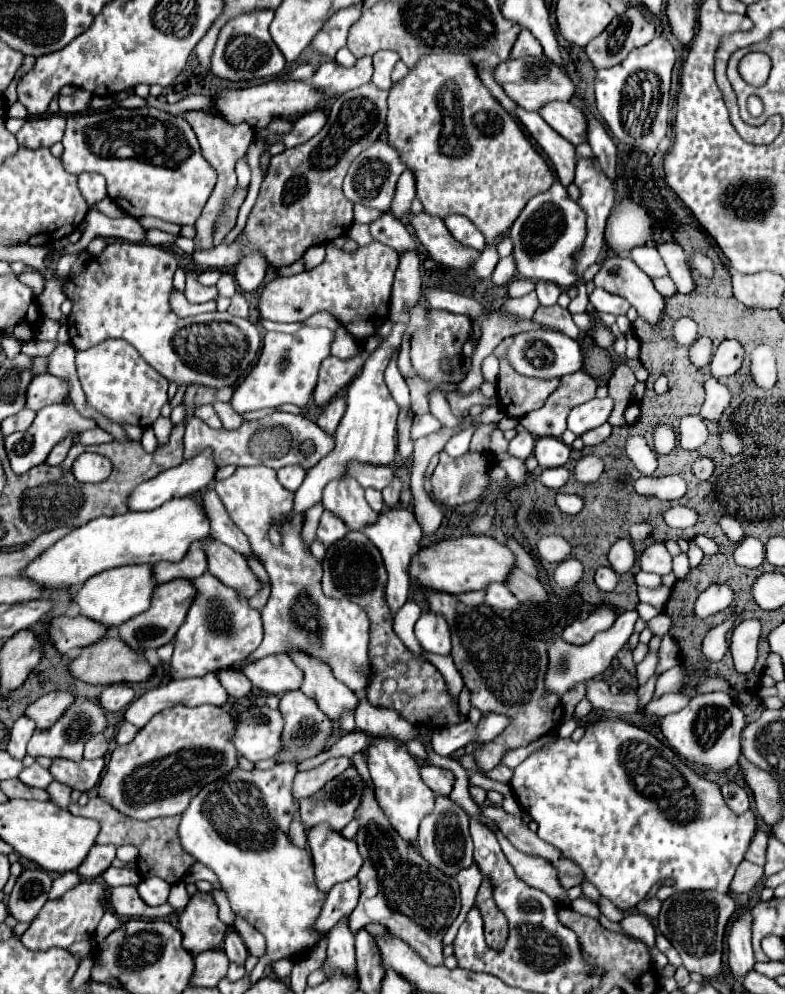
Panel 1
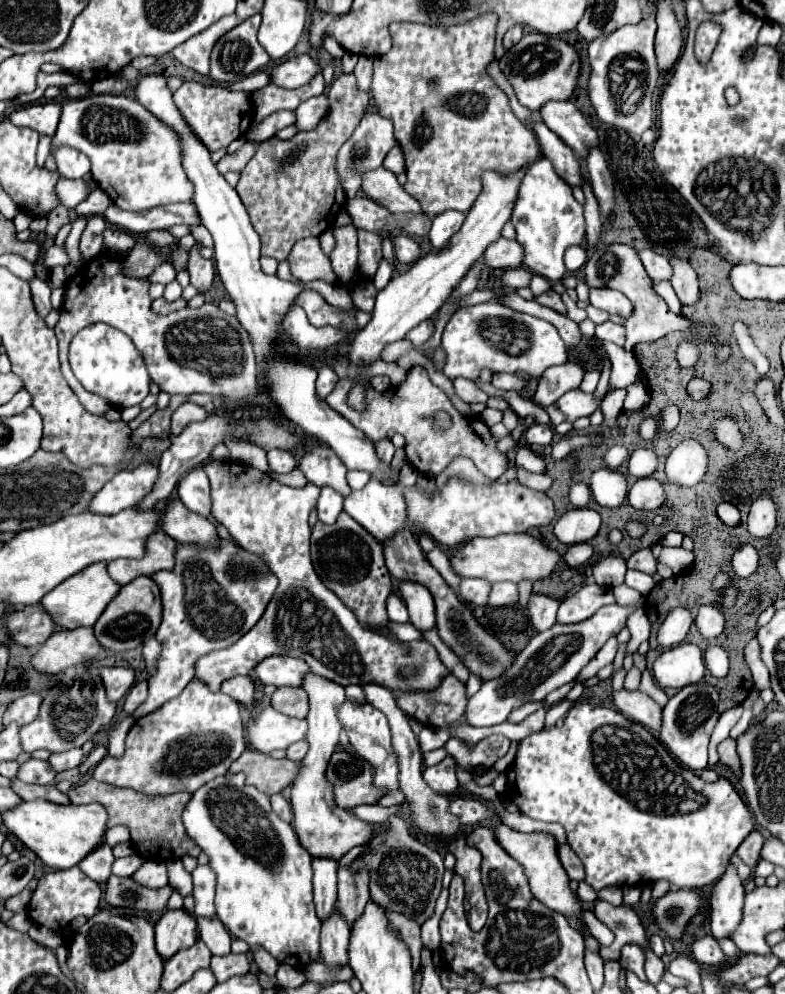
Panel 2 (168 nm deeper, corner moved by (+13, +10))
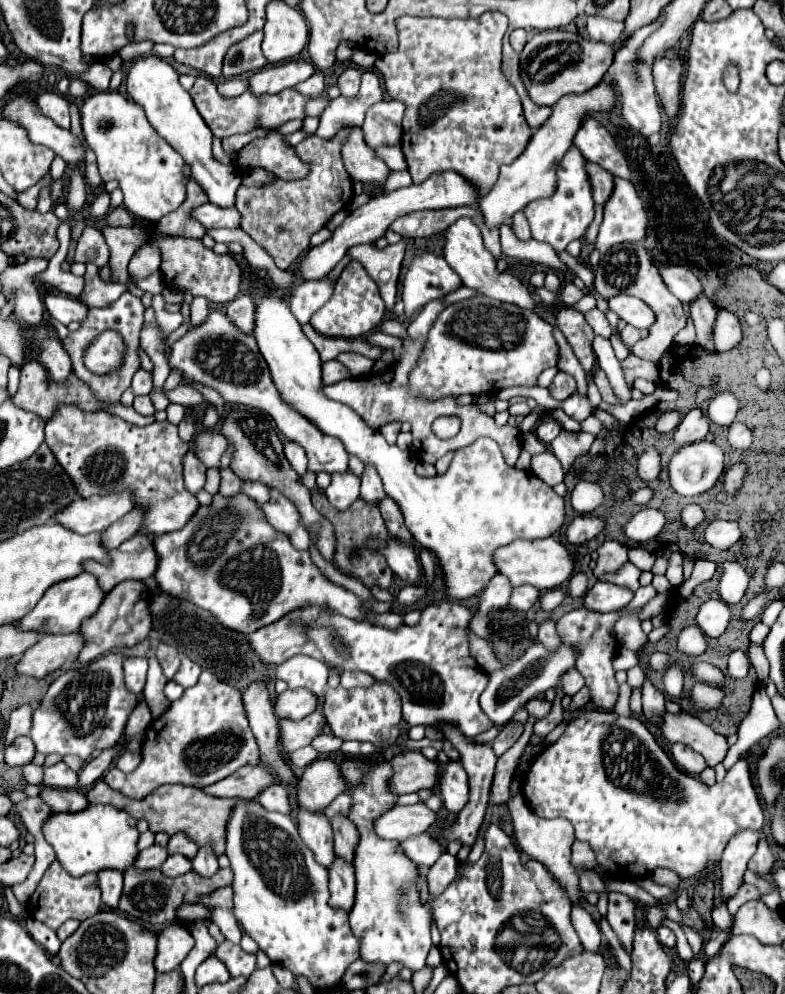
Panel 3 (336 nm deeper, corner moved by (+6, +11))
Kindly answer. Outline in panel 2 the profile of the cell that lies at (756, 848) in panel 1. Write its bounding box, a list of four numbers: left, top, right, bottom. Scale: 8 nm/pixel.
[737,831,763,867]

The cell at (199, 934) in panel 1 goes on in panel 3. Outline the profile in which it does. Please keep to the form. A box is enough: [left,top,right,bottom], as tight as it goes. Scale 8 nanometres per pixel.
[154,924,194,974]

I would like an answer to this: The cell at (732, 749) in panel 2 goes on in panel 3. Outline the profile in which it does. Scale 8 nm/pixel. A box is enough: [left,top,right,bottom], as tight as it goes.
[662,712,728,767]

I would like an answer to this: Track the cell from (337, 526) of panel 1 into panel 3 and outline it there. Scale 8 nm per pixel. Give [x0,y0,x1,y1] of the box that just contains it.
[326,470,360,510]

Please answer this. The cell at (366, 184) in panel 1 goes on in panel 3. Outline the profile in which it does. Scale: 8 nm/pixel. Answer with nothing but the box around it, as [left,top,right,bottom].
[362,100,406,148]

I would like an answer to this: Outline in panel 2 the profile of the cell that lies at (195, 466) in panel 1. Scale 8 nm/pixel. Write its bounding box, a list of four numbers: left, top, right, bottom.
[89,463,159,515]

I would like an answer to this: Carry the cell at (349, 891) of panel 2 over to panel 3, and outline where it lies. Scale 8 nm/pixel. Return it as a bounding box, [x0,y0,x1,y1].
[332,814,358,862]

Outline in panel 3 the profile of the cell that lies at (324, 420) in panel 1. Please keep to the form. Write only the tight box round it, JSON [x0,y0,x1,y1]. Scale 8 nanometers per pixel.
[322,360,350,384]

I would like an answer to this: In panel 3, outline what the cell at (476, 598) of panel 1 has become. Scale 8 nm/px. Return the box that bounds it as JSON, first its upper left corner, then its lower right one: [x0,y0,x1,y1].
[479,574,512,616]

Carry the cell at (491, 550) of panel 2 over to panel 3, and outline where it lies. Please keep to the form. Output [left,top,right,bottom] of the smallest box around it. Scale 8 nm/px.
[494,538,574,590]

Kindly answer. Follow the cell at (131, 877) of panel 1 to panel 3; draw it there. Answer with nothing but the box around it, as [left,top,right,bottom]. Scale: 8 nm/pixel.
[136,844,170,870]

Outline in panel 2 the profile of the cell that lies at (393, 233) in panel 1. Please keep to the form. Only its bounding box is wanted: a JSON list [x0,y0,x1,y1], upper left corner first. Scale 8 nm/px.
[381,235,419,265]

